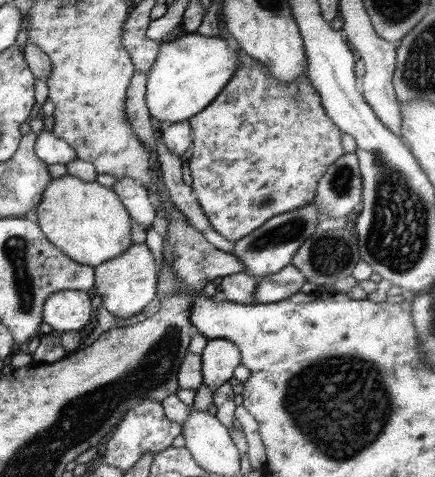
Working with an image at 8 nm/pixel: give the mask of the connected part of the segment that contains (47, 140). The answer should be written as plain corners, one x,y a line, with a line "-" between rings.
42,130
36,136
34,154
46,166
52,164
65,165
77,160
77,155
71,147
61,138
57,138
57,136
53,136
51,132
45,132
45,130

